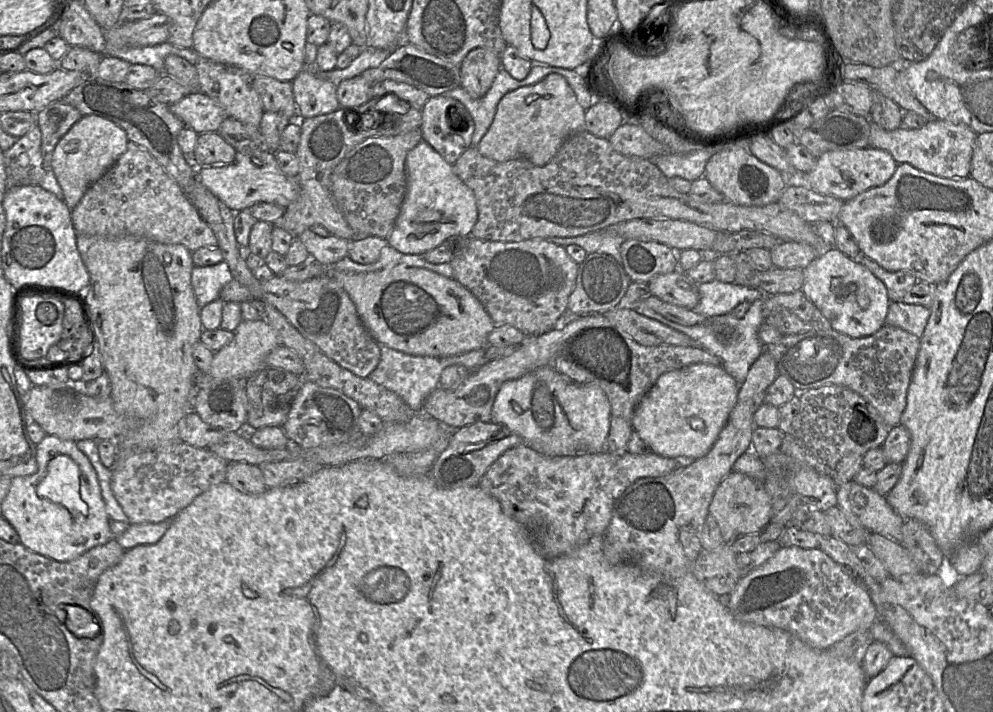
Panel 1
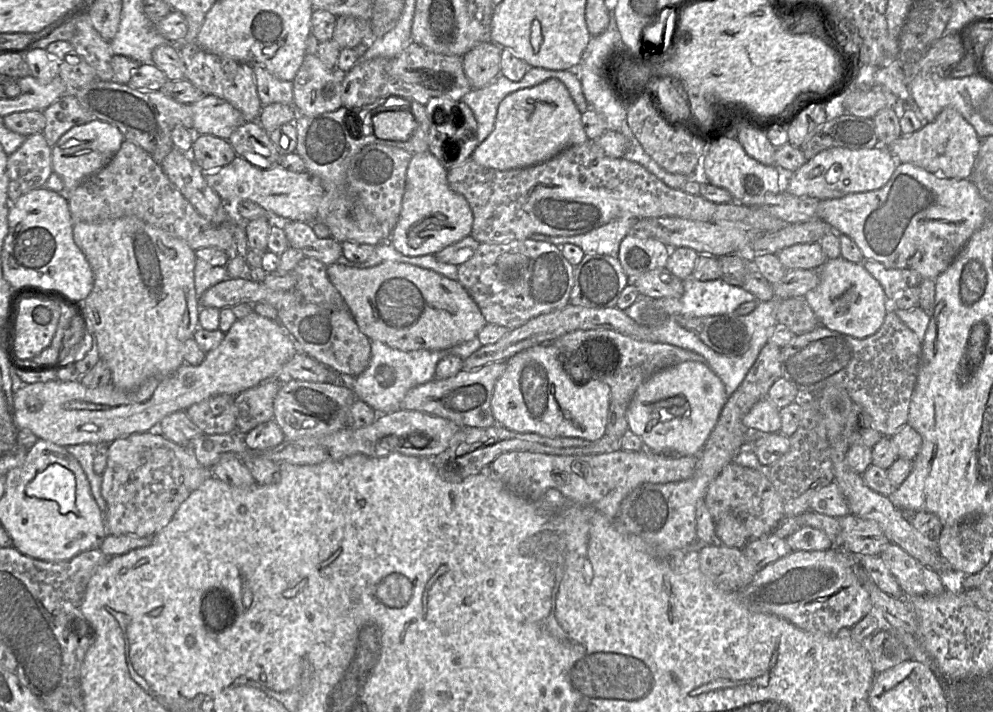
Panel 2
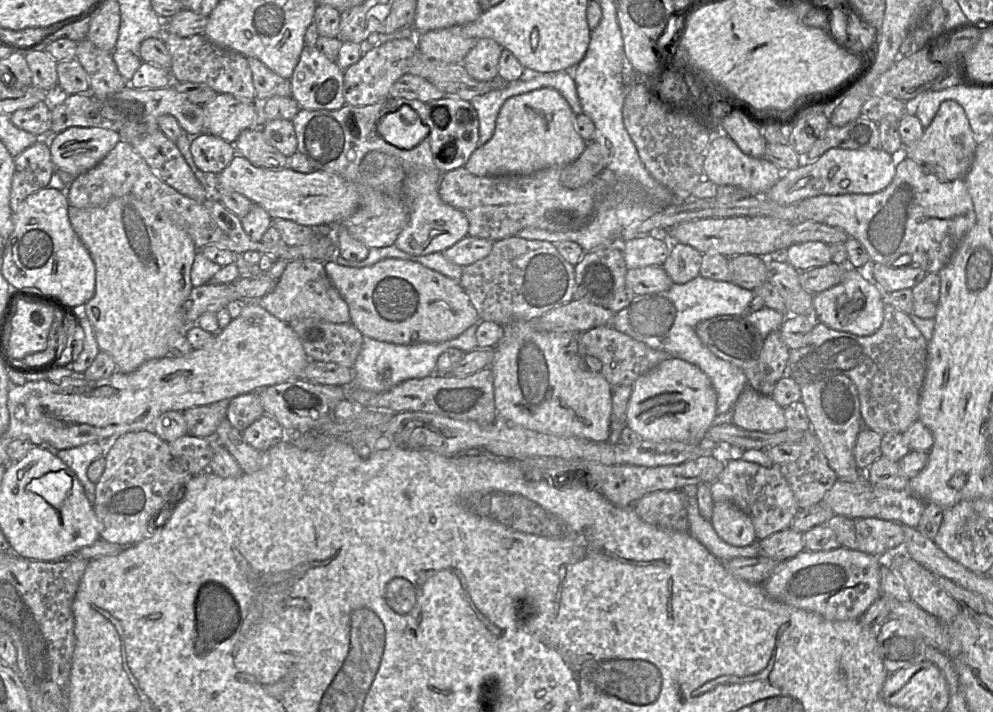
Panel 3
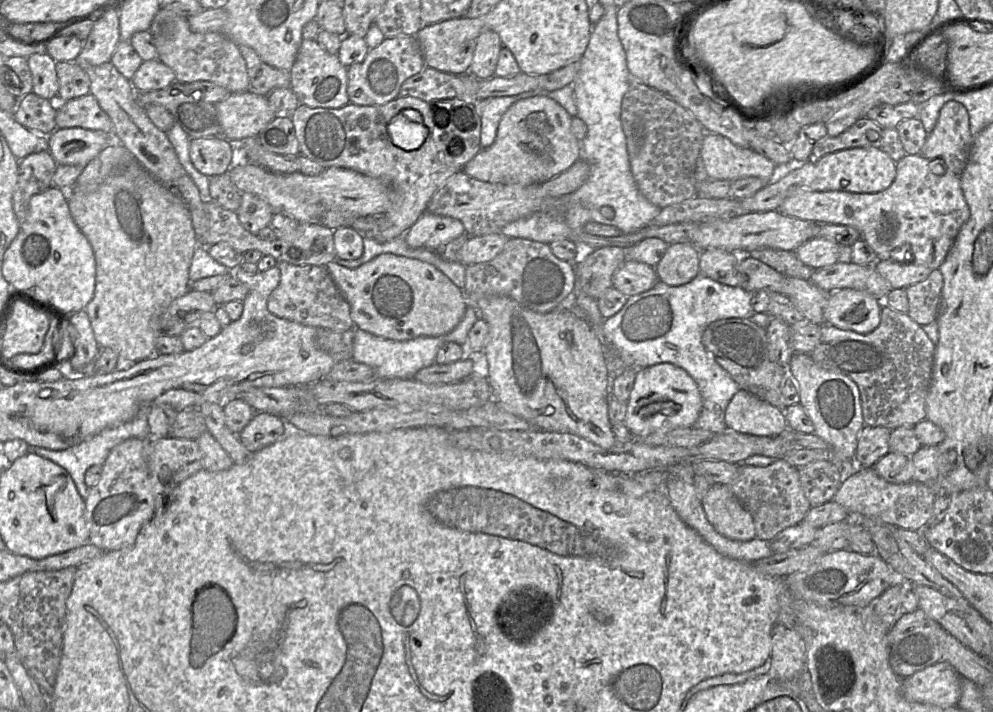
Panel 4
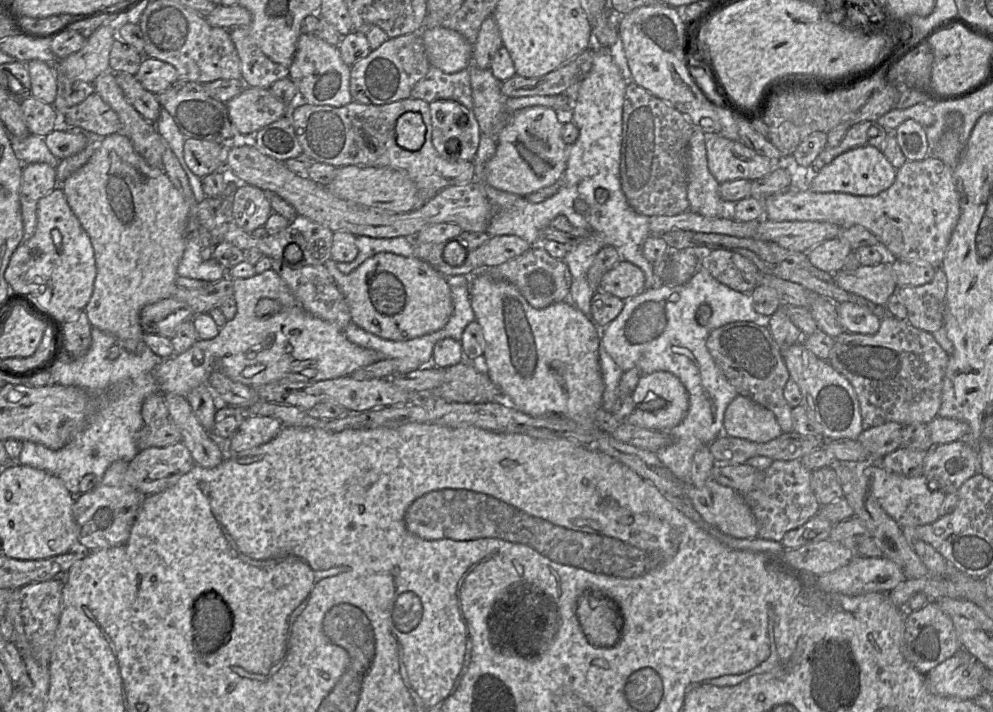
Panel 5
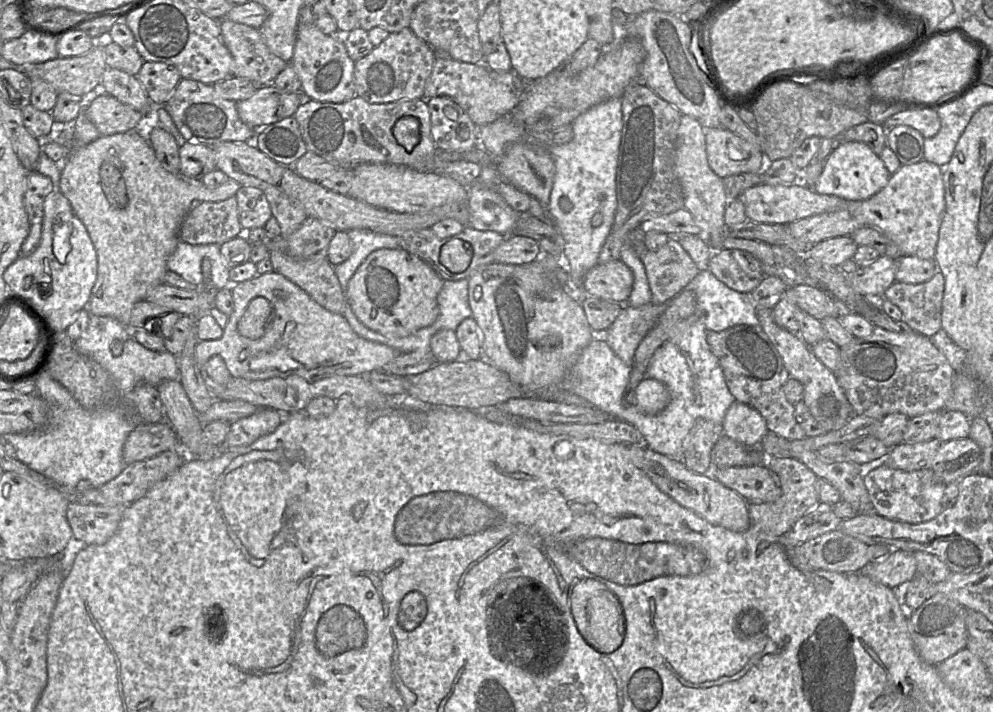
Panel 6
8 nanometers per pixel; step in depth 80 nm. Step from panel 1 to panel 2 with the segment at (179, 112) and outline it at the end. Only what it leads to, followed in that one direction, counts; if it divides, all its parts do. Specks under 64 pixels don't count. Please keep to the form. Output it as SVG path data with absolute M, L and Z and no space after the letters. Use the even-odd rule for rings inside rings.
M205 95L190 104L193 128L200 134L228 139L232 132L245 123L242 113L225 99Z

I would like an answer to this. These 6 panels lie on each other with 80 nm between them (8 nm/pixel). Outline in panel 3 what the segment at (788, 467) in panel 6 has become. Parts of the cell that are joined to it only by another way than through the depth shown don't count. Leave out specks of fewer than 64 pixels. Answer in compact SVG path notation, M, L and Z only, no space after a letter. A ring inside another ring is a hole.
M730 459L719 478L710 484L710 491L713 503L730 502L751 518L757 540L789 528L800 510L779 464L766 468L741 459Z

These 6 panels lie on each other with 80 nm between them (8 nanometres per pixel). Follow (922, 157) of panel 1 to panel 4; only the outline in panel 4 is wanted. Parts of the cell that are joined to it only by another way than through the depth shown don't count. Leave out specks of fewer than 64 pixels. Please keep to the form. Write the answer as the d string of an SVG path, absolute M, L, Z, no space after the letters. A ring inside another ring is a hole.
M948 101L942 106L920 155L928 159L942 159L946 171L960 176L967 164L973 139L966 108L959 102Z

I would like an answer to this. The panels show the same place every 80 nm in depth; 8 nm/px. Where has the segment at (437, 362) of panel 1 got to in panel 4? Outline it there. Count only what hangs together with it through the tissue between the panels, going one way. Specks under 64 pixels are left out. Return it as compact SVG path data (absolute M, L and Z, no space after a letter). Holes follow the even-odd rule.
M468 305L463 319L451 332L436 337L422 336L405 341L382 338L364 330L353 328L352 359L372 367L375 371L375 378L412 378L420 369L435 362L437 352L444 343L455 342L467 349L469 330L477 320L479 318L477 318L476 309Z

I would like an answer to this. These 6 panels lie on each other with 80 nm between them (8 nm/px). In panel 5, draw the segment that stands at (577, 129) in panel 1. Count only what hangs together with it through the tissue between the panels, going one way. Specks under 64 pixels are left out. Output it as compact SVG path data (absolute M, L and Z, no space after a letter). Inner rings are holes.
M531 106L514 111L498 133L496 152L484 168L484 182L525 197L559 181L569 155L569 145L562 138L563 125L563 118L553 108Z

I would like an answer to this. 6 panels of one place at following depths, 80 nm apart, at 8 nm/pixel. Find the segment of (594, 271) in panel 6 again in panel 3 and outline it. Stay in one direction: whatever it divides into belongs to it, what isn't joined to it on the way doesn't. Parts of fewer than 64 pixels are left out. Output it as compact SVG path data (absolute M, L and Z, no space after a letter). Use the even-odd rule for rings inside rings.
M659 266L628 269L626 272L625 287L634 295L662 292L669 289L672 284L665 270Z

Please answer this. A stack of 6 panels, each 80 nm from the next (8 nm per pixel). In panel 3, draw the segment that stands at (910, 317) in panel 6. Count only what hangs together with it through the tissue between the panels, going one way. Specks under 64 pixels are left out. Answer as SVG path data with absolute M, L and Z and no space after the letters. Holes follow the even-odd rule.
M927 273L924 279L911 290L913 294L912 314L923 319L934 318L940 295L938 273Z

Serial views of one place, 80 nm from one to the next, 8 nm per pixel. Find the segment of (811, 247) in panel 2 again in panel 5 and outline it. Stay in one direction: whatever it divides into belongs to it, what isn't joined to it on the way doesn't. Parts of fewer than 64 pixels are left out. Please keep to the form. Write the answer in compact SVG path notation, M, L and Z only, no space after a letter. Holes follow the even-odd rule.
M835 237L815 245L806 255L810 263L819 270L834 273L843 268L844 261L851 251L848 243Z

